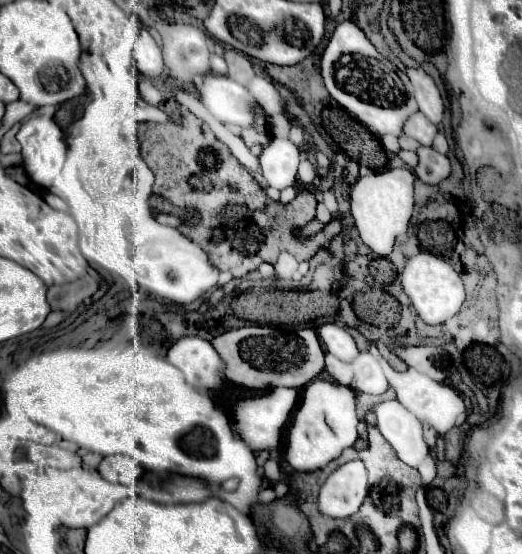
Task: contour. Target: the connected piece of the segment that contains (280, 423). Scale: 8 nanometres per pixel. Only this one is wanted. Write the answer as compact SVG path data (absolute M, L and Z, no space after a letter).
M277 387L269 395L255 397L255 399L243 399L233 407L233 431L253 449L253 451L263 451L263 449L275 449L279 447L281 441L281 431L297 403L297 391L289 387Z

